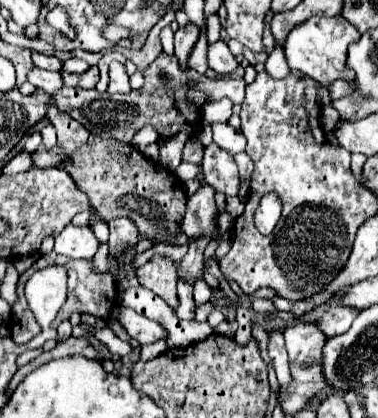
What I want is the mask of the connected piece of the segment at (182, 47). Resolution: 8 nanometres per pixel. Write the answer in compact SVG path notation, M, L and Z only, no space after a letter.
M188 23L184 27L178 27L178 31L174 33L174 53L176 53L178 61L182 63L182 67L188 67L186 59L188 59L196 41L198 41L196 23Z

